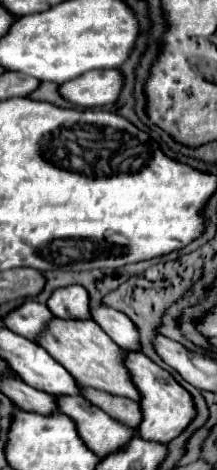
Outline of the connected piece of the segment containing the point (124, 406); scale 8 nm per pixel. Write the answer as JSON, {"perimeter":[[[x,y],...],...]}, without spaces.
{"perimeter":[[[81,388],[81,394],[85,396],[85,400],[89,400],[91,404],[95,404],[103,412],[107,412],[113,420],[117,420],[129,428],[139,426],[141,408],[137,406],[137,402],[121,398],[121,396],[113,396],[109,392],[97,392],[95,388]]]}

